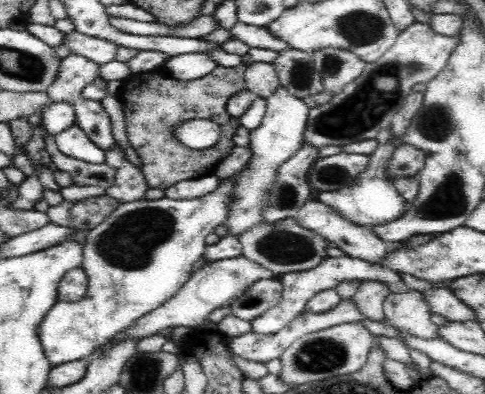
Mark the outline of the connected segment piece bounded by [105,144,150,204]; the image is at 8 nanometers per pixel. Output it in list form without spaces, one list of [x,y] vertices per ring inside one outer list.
[[[114,144],[105,152],[105,163],[116,170],[115,184],[106,195],[127,204],[140,200],[150,190],[142,172],[126,157],[124,150]]]

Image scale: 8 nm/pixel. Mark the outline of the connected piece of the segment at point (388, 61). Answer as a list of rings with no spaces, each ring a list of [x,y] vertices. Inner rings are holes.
[[[419,21],[408,25],[399,32],[392,48],[389,48],[378,60],[366,63],[364,72],[354,82],[346,84],[344,90],[332,96],[326,104],[309,110],[303,145],[312,145],[320,150],[324,146],[339,145],[341,147],[352,142],[376,139],[380,130],[390,127],[392,118],[398,112],[400,105],[413,92],[412,87],[419,82],[426,84],[432,80],[448,64],[450,54],[454,52],[456,46],[458,46],[458,35],[438,34],[430,29],[430,25]]]

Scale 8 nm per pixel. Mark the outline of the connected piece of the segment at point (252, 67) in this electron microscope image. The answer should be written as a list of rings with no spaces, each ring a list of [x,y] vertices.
[[[254,62],[250,63],[244,74],[245,88],[257,94],[260,98],[268,98],[274,94],[281,84],[272,63]]]

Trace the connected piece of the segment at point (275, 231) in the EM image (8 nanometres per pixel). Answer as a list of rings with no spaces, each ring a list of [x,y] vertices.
[[[286,218],[274,223],[266,223],[264,221],[256,227],[242,232],[238,236],[238,240],[243,246],[243,255],[246,258],[262,265],[277,277],[292,272],[310,270],[318,266],[324,258],[328,257],[326,250],[330,246],[324,237],[314,231],[303,228],[292,218]]]

